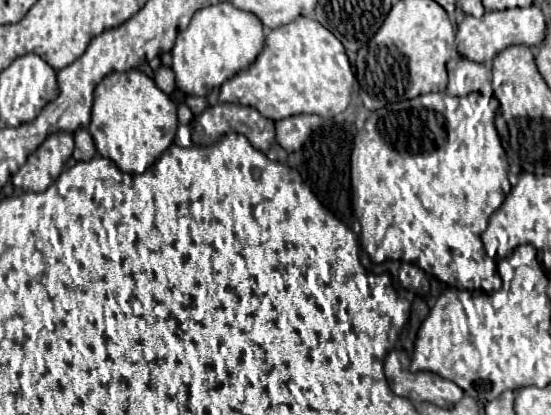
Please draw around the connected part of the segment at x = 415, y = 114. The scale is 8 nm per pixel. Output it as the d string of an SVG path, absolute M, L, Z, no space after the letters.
M355 78L349 106L332 118L347 128L356 128L351 152L351 192L353 210L361 222L361 248L377 264L383 260L403 260L457 290L499 290L502 286L496 274L499 260L487 256L481 244L489 216L511 190L507 180L509 164L494 122L499 106L494 94L490 97L471 92L469 96L455 98L445 92L429 92L379 110L367 110L361 96L357 96L356 82Z

